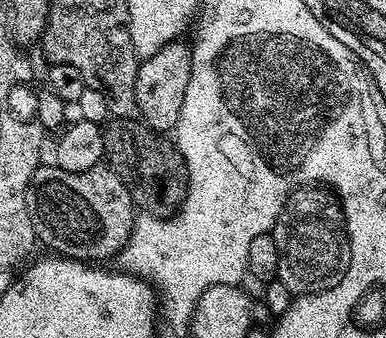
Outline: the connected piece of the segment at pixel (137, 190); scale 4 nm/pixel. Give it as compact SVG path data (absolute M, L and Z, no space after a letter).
M116 117L108 120L102 130L106 164L123 180L132 202L142 212L155 217L178 213L187 198L187 168L178 148L166 136L148 129L139 119Z

